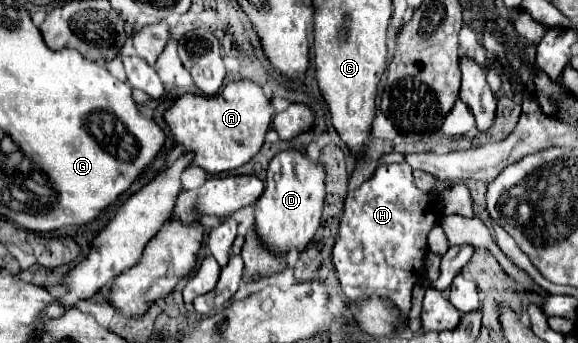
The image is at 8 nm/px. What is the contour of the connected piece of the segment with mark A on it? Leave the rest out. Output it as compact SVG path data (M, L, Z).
M235 80L229 82L221 94L215 96L205 96L205 94L185 94L179 100L171 104L171 108L165 112L165 122L171 128L171 136L177 146L183 148L183 154L193 154L191 166L199 166L209 174L219 174L227 172L233 168L239 168L247 164L263 146L263 138L267 128L271 126L273 118L273 108L269 98L263 94L263 88L257 86L255 82L249 80Z

